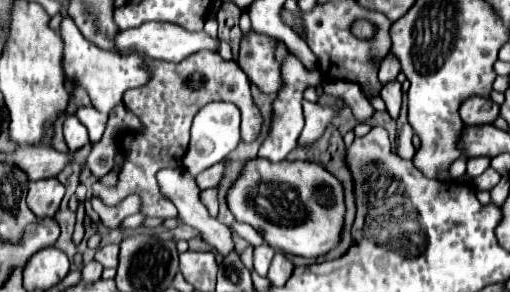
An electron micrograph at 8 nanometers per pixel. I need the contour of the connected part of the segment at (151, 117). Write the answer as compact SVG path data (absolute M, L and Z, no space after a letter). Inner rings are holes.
M200 50L180 64L168 64L160 60L152 60L152 78L144 88L128 90L124 94L124 104L132 110L144 124L144 130L138 134L122 134L120 150L124 152L124 166L118 174L118 184L114 188L106 188L102 182L94 184L92 196L100 198L106 206L116 206L130 194L138 194L142 200L140 214L146 218L176 218L176 206L168 198L160 194L156 172L164 166L180 166L182 156L188 148L190 140L190 124L196 112L214 100L234 102L242 112L242 140L252 142L262 126L262 118L258 108L252 102L250 82L244 76L244 70L234 60L224 60L216 52Z

